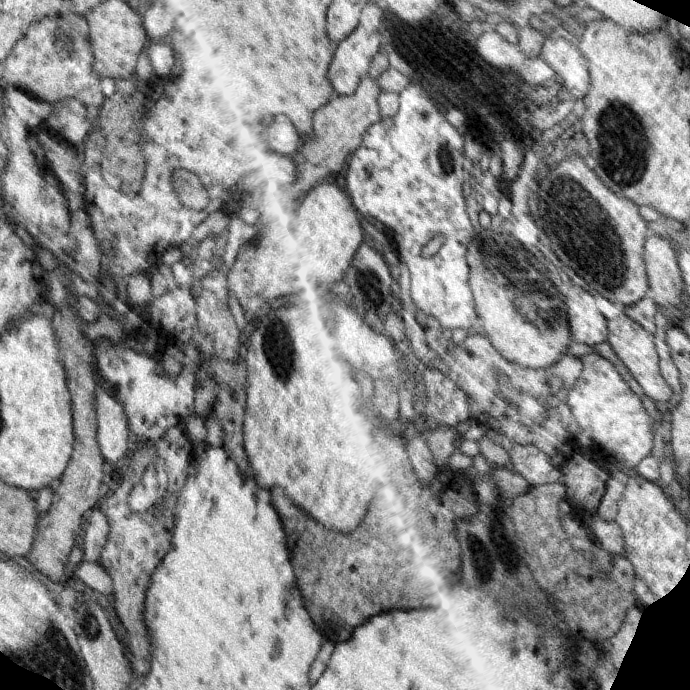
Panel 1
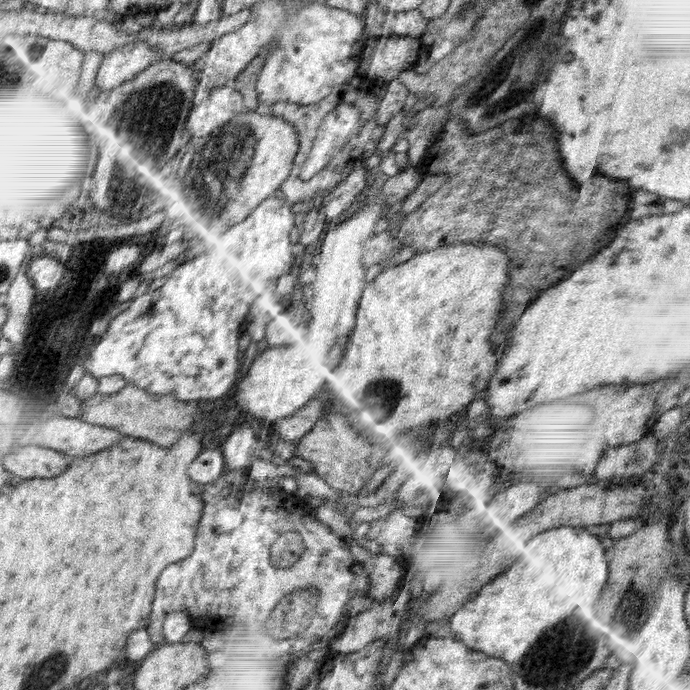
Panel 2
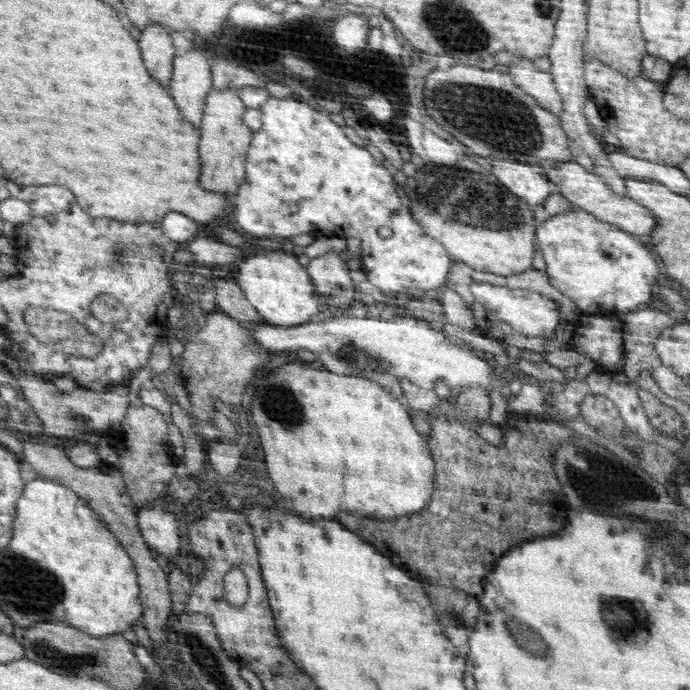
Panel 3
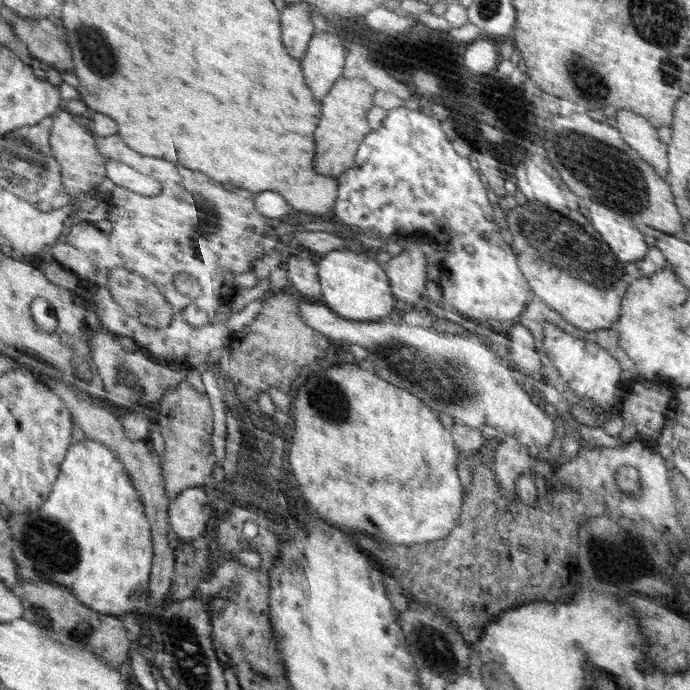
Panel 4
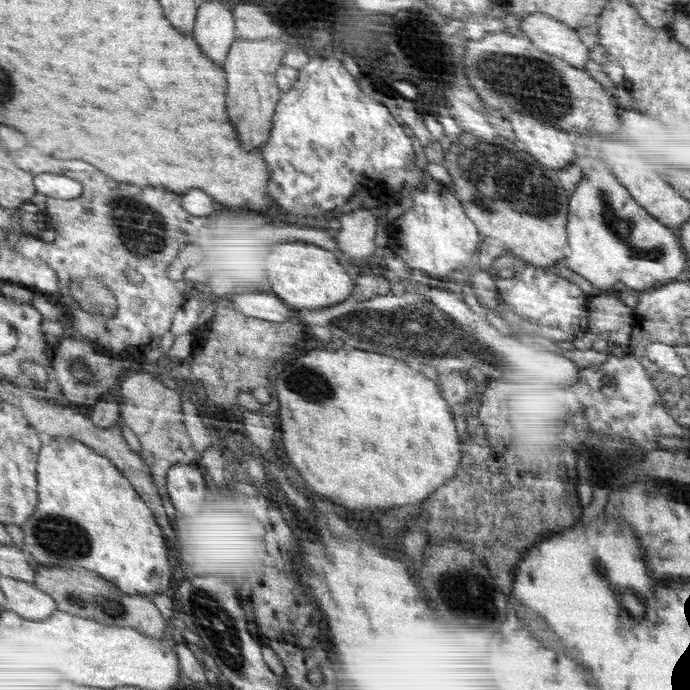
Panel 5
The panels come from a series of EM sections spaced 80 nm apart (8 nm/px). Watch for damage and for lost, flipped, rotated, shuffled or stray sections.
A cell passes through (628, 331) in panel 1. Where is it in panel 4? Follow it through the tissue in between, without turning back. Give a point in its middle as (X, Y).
(687, 259)

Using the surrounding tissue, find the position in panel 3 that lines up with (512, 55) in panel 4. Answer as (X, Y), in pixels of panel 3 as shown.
(384, 24)

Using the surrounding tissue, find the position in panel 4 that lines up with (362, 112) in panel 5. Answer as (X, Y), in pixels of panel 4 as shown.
(447, 160)

